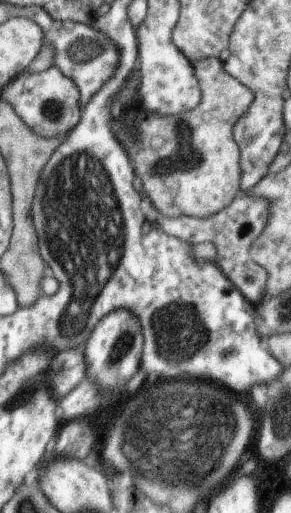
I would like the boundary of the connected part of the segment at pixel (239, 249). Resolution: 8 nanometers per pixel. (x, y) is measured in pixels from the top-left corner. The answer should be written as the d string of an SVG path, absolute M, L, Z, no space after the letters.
M241 193L236 196L230 207L224 207L224 211L210 215L210 217L194 217L180 215L180 217L168 217L158 214L156 217L158 227L173 236L188 241L192 245L204 242L214 243L217 249L215 263L224 272L229 280L244 294L244 299L259 304L267 295L268 271L251 259L251 246L259 237L268 223L268 201L262 197L252 197Z

